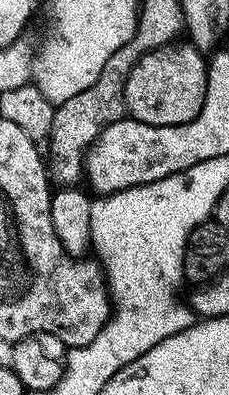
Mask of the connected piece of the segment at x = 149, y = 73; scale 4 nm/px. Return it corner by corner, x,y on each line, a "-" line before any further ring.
171,44
141,58
125,89
125,108
130,119
152,127
177,127
199,117
209,87
208,61
192,44

